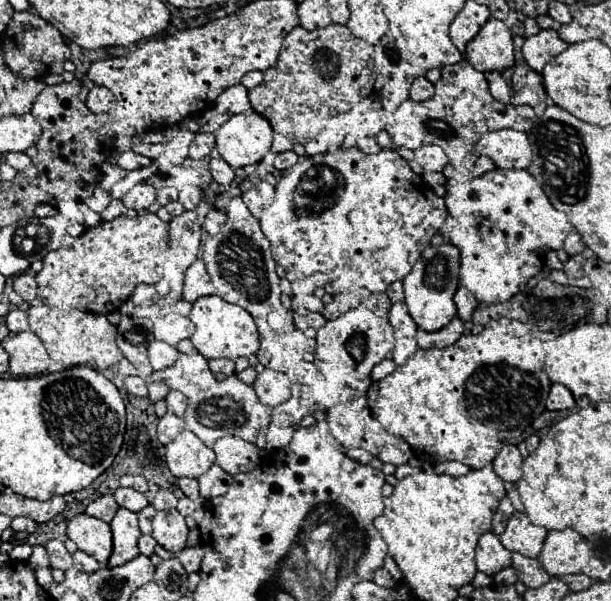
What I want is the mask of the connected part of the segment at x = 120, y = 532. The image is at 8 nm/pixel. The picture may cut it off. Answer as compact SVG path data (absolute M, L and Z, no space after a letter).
M119 508L109 526L111 526L111 534L113 534L113 550L107 560L109 568L113 568L117 564L125 564L131 558L135 558L137 554L141 554L137 548L141 530L137 526L137 516L133 512Z

